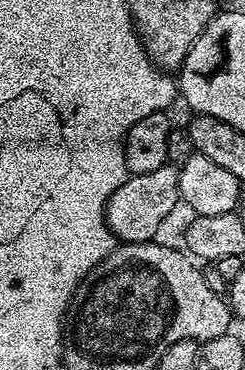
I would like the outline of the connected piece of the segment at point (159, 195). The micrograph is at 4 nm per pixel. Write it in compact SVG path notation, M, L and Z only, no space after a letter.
M166 165L162 169L154 169L154 173L141 175L129 174L124 183L110 197L104 216L108 228L120 243L150 243L157 238L160 226L167 221L180 198L179 166Z

